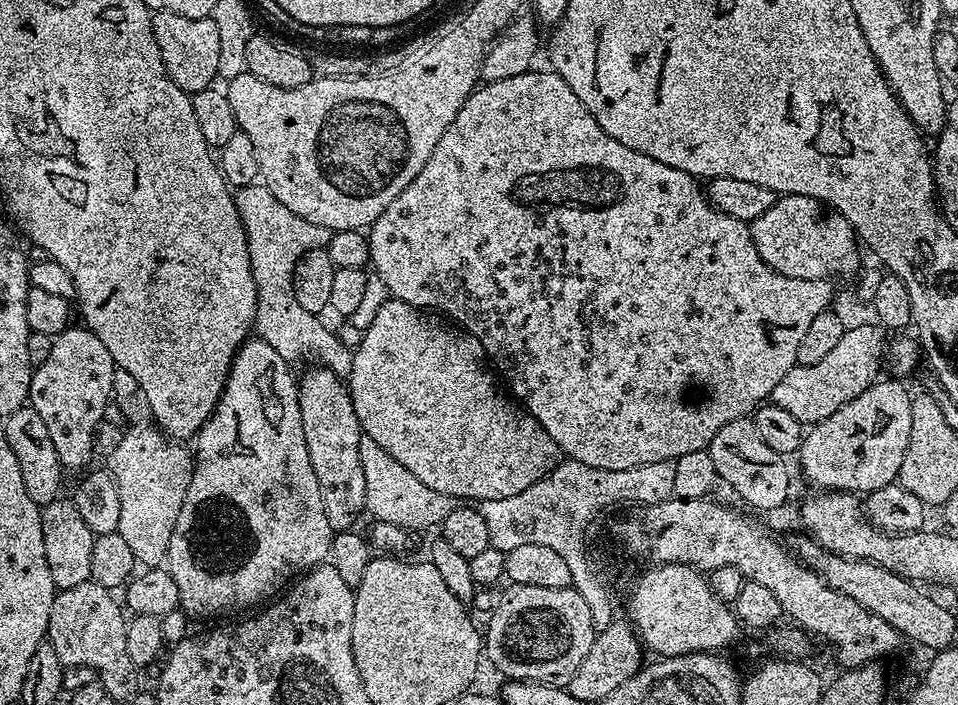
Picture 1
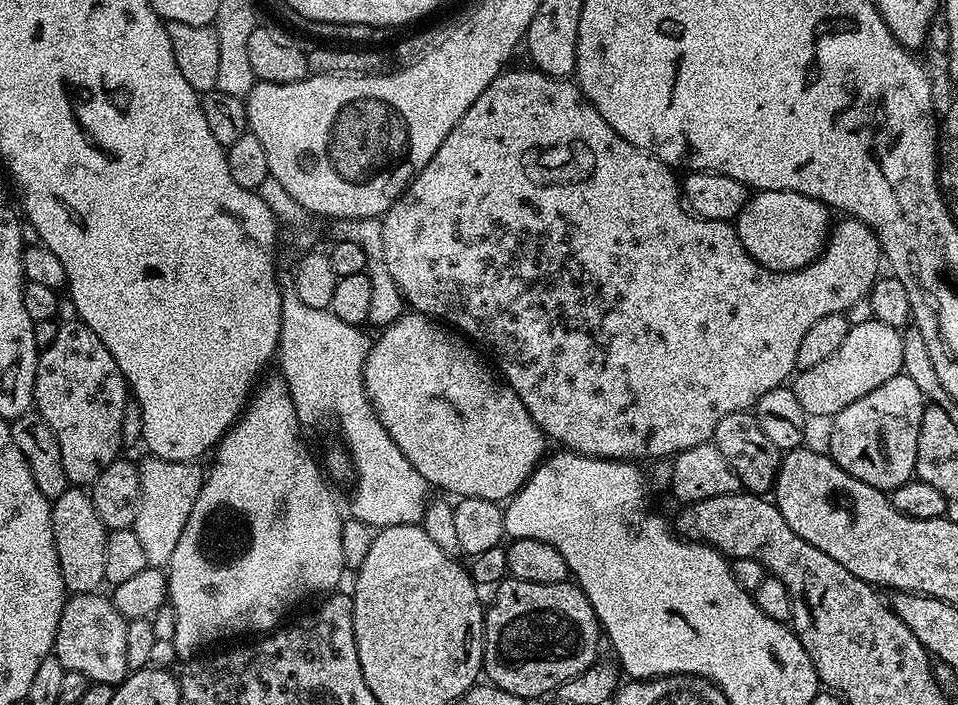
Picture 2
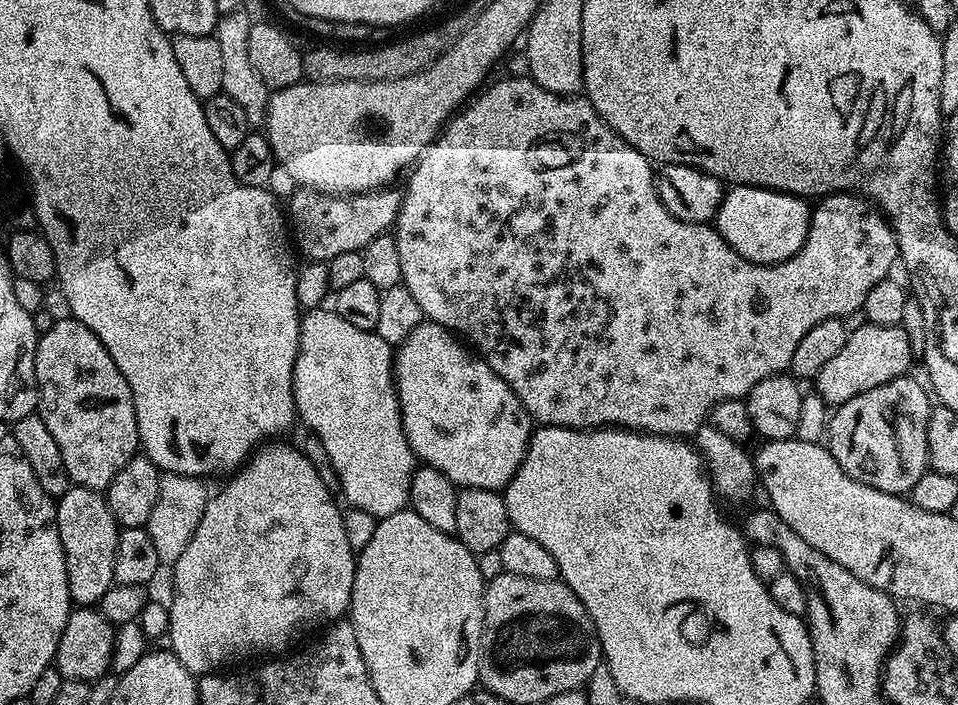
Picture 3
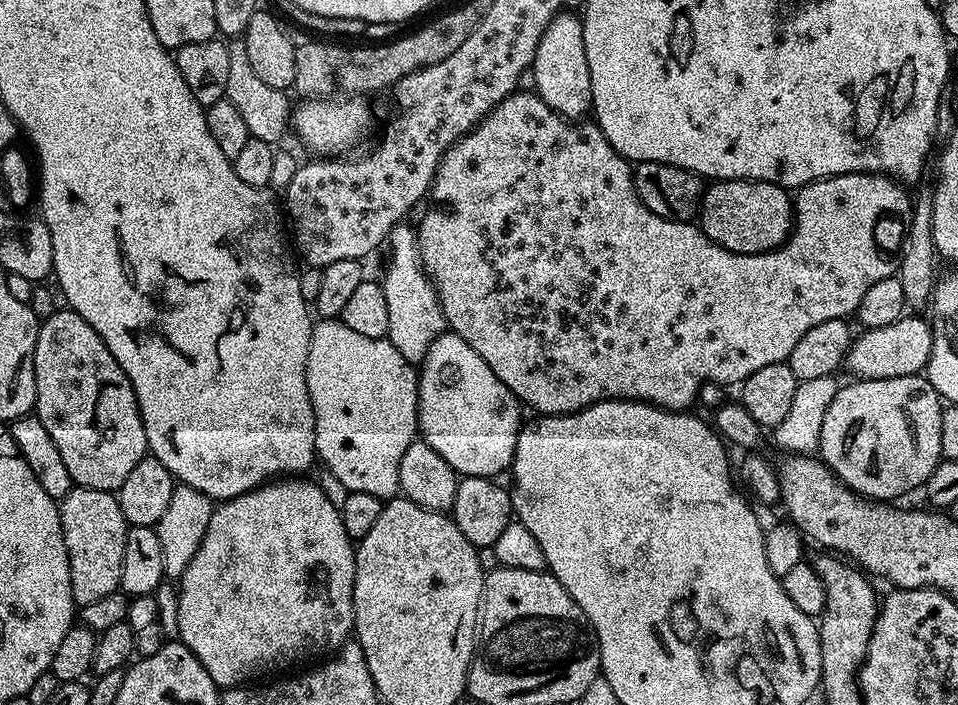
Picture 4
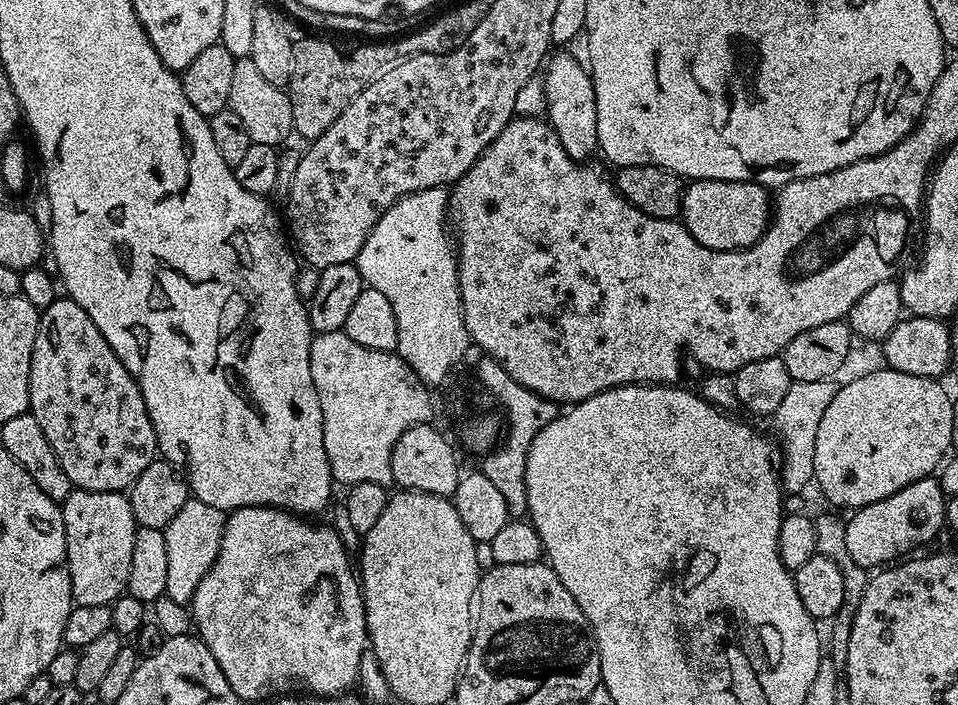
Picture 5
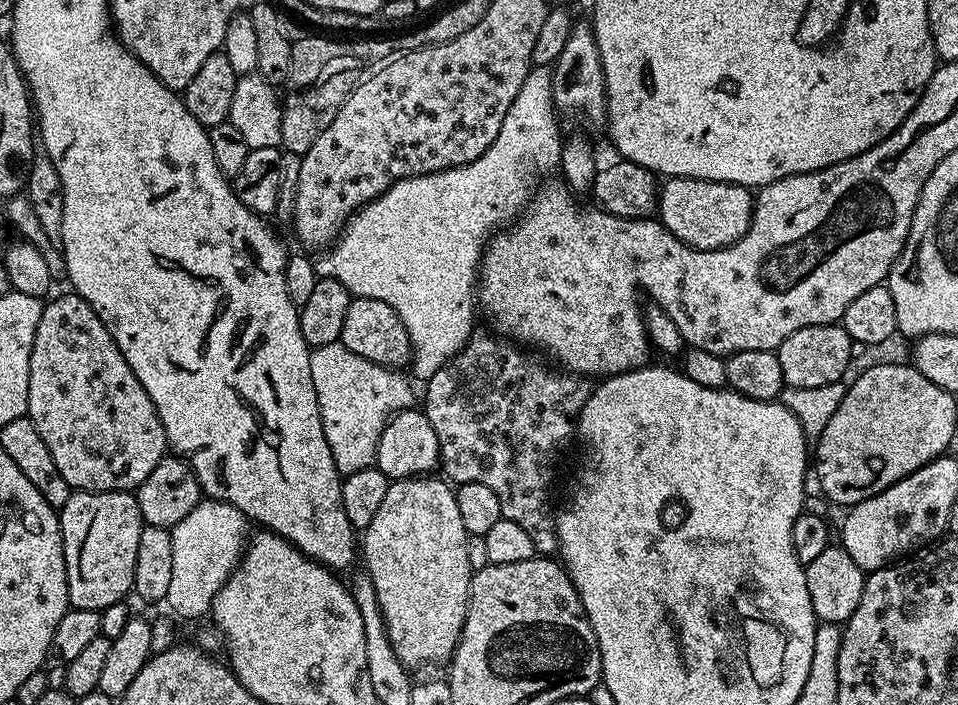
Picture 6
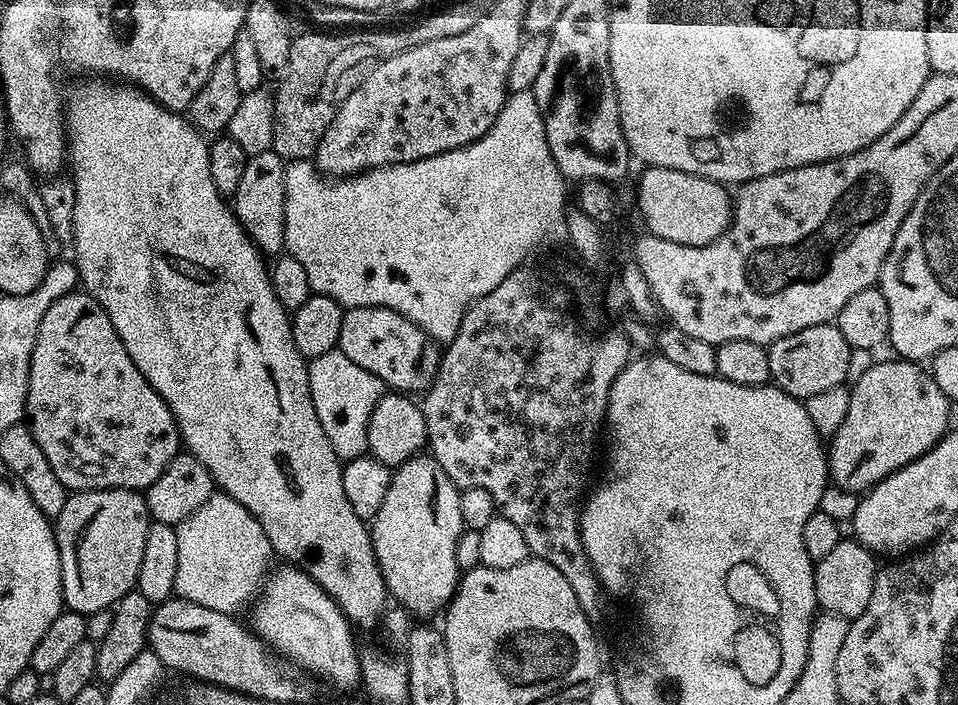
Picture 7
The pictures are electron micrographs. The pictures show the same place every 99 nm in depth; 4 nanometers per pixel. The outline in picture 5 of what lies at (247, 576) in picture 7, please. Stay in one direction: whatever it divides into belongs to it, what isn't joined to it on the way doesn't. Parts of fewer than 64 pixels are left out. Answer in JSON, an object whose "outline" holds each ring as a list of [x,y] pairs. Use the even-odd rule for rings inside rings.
{"outline":[[[190,498],[170,518],[170,522],[162,530],[166,538],[166,590],[164,595],[176,603],[187,605],[192,599],[194,590],[198,590],[198,582],[202,582],[204,575],[214,566],[218,558],[218,550],[224,533],[226,513],[218,510],[218,506],[209,506],[207,502]]]}

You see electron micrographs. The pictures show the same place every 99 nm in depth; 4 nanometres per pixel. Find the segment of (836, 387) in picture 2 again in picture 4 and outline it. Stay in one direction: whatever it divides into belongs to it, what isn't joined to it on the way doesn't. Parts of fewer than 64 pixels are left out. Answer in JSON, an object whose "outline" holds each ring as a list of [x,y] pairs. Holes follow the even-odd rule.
{"outline":[[[905,314],[898,322],[890,322],[890,326],[861,331],[848,350],[846,368],[853,372],[851,375],[862,380],[921,375],[928,367],[932,349],[932,326],[922,317],[920,314]]]}

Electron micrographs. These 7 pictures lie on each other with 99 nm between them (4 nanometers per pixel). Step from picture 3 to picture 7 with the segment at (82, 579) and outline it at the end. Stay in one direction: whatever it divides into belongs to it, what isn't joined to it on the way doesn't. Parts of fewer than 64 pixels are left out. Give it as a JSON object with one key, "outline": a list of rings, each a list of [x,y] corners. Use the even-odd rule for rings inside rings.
{"outline":[[[99,488],[97,492],[69,495],[66,506],[62,506],[62,514],[54,518],[67,611],[87,614],[103,608],[112,608],[127,592],[135,589],[138,566],[142,566],[142,549],[146,547],[146,530],[149,523],[147,499],[131,488]]]}

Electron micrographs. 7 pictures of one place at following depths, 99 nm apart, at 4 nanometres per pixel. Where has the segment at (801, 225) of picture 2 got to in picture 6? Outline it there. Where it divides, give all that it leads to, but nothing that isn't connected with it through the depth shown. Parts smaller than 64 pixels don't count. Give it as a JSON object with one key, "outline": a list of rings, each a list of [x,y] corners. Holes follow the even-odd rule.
{"outline":[[[673,176],[659,185],[658,219],[674,238],[700,252],[729,248],[746,234],[752,221],[754,196],[740,184]]]}

